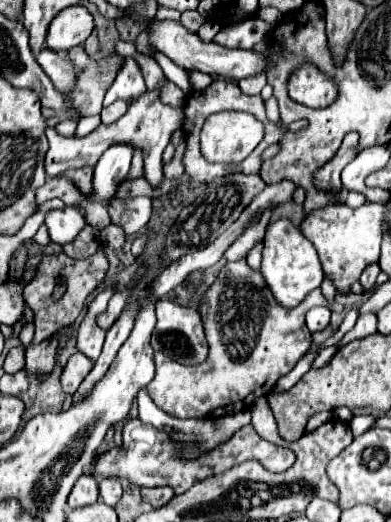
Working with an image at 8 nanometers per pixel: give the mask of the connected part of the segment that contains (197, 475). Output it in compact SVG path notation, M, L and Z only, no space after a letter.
M127 418L123 424L123 444L115 446L107 452L95 454L93 458L93 468L91 474L95 480L103 480L103 478L127 478L129 482L137 484L137 486L173 486L175 494L181 494L183 490L189 490L193 484L221 474L237 464L243 464L247 460L259 460L263 468L267 468L269 472L285 472L293 462L295 462L295 454L289 448L281 448L275 446L267 440L263 440L261 436L257 436L253 426L243 426L239 428L229 440L221 442L219 446L215 446L213 450L209 450L207 454L195 456L195 458L185 458L181 456L181 444L177 444L175 440L169 438L167 432L151 426L151 424L143 424L137 418Z

